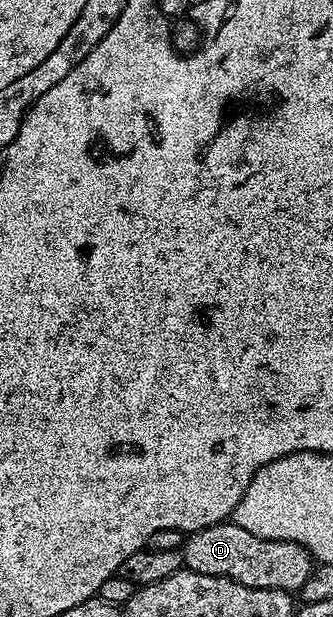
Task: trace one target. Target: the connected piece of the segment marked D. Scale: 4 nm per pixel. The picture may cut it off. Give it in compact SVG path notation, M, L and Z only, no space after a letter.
M233 520L218 522L209 528L188 533L181 547L186 569L218 578L231 578L249 588L298 592L309 580L313 569L311 553L295 542L278 542L253 536Z

